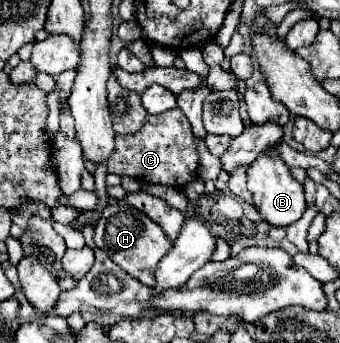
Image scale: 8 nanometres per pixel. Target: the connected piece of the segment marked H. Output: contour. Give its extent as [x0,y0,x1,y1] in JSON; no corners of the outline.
[95,203,173,287]

